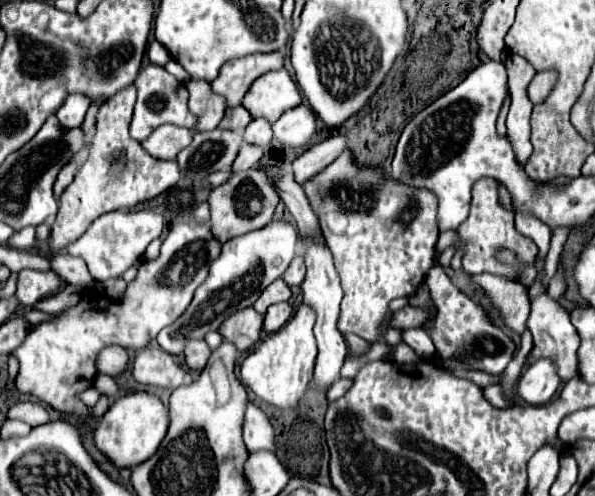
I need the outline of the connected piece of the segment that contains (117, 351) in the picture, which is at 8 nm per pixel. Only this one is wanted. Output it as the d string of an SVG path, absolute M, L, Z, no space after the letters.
M105 346L97 356L97 374L115 376L129 364L129 354L121 346Z

